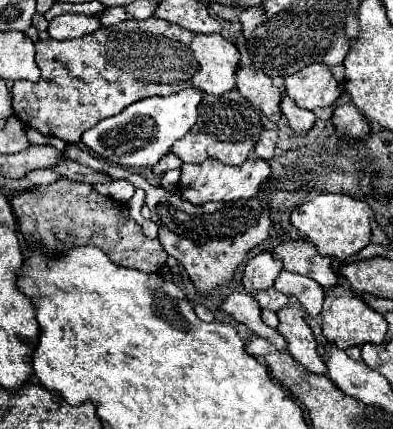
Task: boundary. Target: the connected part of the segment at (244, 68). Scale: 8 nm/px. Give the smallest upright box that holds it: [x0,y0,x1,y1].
[236,31,282,121]

